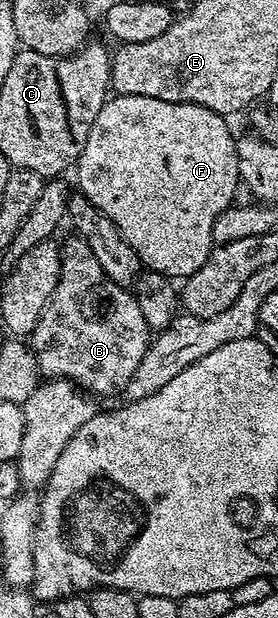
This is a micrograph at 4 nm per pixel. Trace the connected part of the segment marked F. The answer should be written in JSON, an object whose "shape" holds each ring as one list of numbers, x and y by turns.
{"shape":[[142,95,109,96,102,111,98,111,98,119,94,119,94,127,90,127,90,135,86,135,86,147,82,147,80,158,76,160,74,166,76,181,80,184,78,193,79,196,90,199,90,203,94,207,98,207,98,211,102,211,102,215,106,215,106,219,110,219,110,223,114,223,114,227,118,227,122,239,126,239,126,243,130,243,130,247,138,255,141,266,145,270,161,273,173,279,186,279,190,275,194,275,194,271,198,271,198,267,202,267,202,263,206,263,206,259,212,254,214,223,237,200,237,198,235,199,236,188,241,188,242,185,236,154,237,138,232,137,232,133,224,121,227,120,221,114,201,105,150,99]]}

